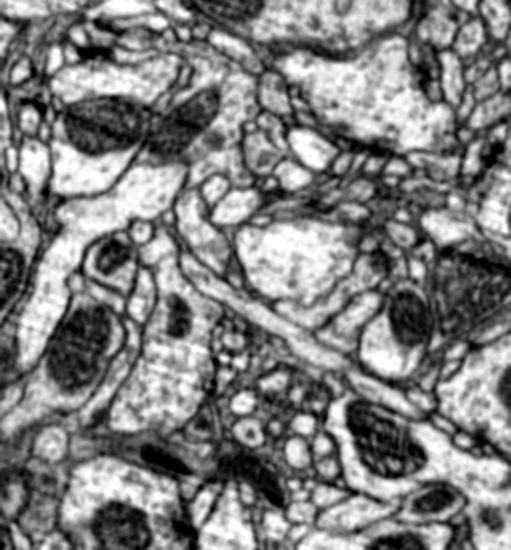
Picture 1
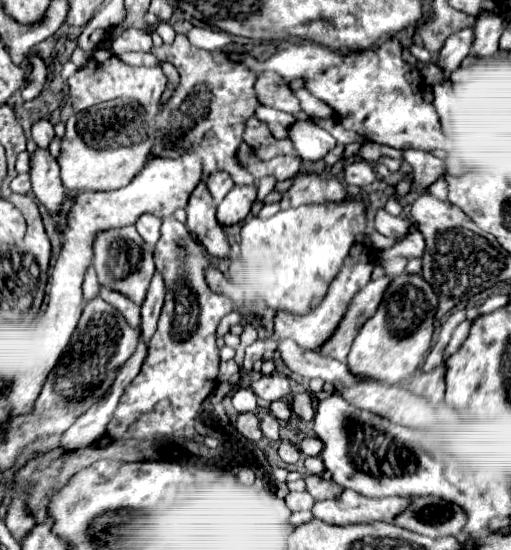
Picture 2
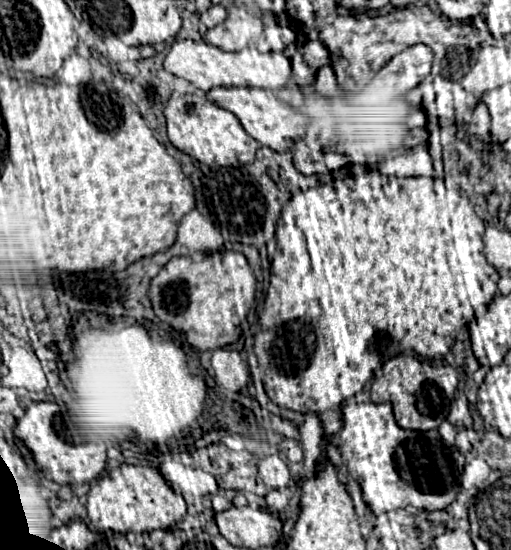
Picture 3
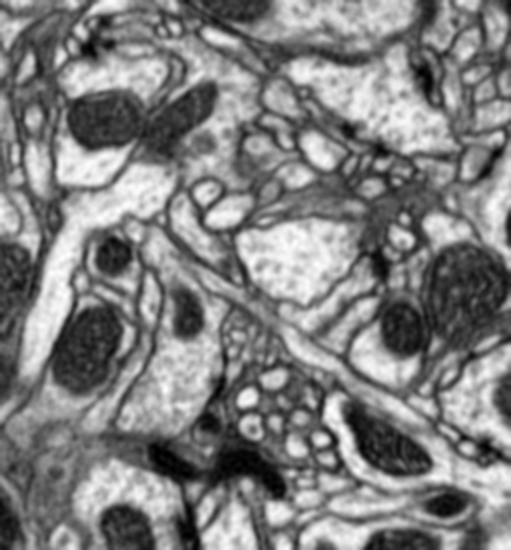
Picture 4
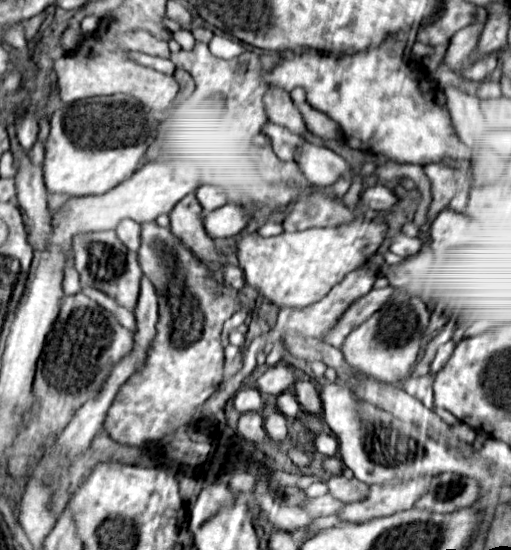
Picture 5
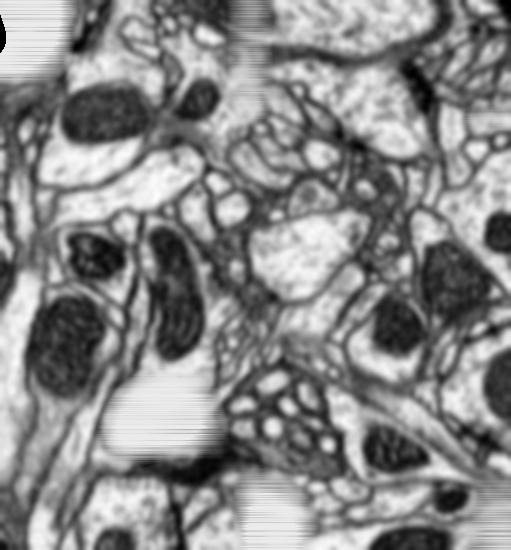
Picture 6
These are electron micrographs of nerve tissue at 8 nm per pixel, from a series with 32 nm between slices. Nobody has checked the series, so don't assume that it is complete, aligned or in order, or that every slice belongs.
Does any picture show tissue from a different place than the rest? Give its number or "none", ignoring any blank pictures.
3

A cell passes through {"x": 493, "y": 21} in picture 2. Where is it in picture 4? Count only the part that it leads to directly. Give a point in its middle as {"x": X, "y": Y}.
{"x": 497, "y": 22}

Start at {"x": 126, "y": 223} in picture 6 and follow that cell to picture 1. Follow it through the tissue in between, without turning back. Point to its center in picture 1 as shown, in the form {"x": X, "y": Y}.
{"x": 141, "y": 232}

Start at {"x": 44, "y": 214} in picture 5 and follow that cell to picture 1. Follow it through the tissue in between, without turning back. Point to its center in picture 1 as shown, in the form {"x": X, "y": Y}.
{"x": 34, "y": 154}

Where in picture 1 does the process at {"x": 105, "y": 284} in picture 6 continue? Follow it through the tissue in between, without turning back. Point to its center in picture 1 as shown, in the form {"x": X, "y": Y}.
{"x": 113, "y": 261}

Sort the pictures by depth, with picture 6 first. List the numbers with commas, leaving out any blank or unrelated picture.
6, 5, 2, 4, 1

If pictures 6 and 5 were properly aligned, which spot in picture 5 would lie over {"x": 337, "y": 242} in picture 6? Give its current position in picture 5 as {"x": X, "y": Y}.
{"x": 342, "y": 254}

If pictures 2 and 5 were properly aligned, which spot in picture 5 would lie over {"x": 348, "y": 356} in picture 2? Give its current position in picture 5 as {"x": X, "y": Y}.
{"x": 345, "y": 346}

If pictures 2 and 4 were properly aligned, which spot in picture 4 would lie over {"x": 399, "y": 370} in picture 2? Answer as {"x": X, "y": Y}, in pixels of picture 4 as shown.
{"x": 394, "y": 384}

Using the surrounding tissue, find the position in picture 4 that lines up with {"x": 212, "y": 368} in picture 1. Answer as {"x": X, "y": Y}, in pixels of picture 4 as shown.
{"x": 221, "y": 364}

